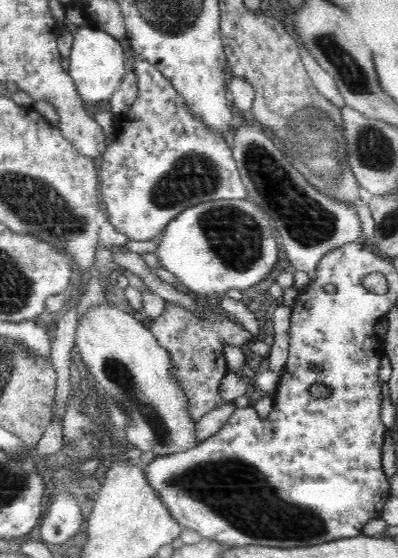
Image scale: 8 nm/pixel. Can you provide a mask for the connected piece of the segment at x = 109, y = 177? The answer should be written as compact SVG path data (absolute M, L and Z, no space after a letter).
M138 55L134 57L133 73L137 78L138 96L122 119L130 125L116 127L116 137L101 155L99 171L100 193L108 211L107 220L114 229L130 240L148 241L158 237L166 225L187 207L212 200L246 200L246 186L240 183L237 163L226 141L216 135L210 125L199 121L172 82Z

